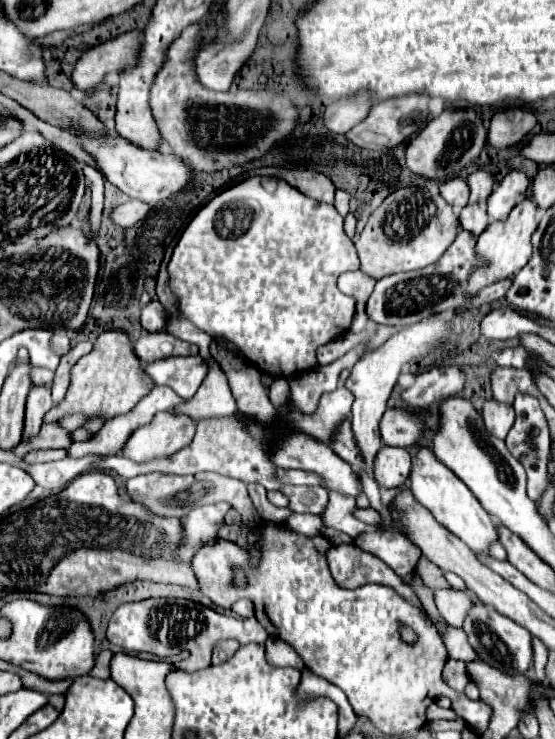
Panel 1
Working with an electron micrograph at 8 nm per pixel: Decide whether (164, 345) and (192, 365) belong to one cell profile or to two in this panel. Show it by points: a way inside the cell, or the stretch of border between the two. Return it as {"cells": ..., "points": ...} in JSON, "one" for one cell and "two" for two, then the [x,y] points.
{"cells":"two","points":[[141,363],[148,363],[153,362],[154,360],[161,360],[162,358],[167,358],[168,356],[191,355],[193,353],[197,353]]}

